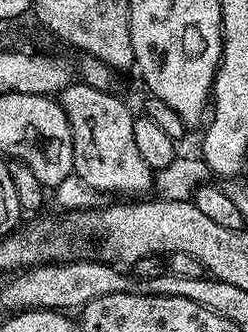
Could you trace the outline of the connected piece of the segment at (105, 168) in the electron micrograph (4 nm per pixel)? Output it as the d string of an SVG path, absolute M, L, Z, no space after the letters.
M74 80L58 95L60 107L66 112L72 147L74 148L73 171L88 185L105 196L144 196L153 189L153 170L138 153L134 144L134 114L115 93L98 91L82 80Z

